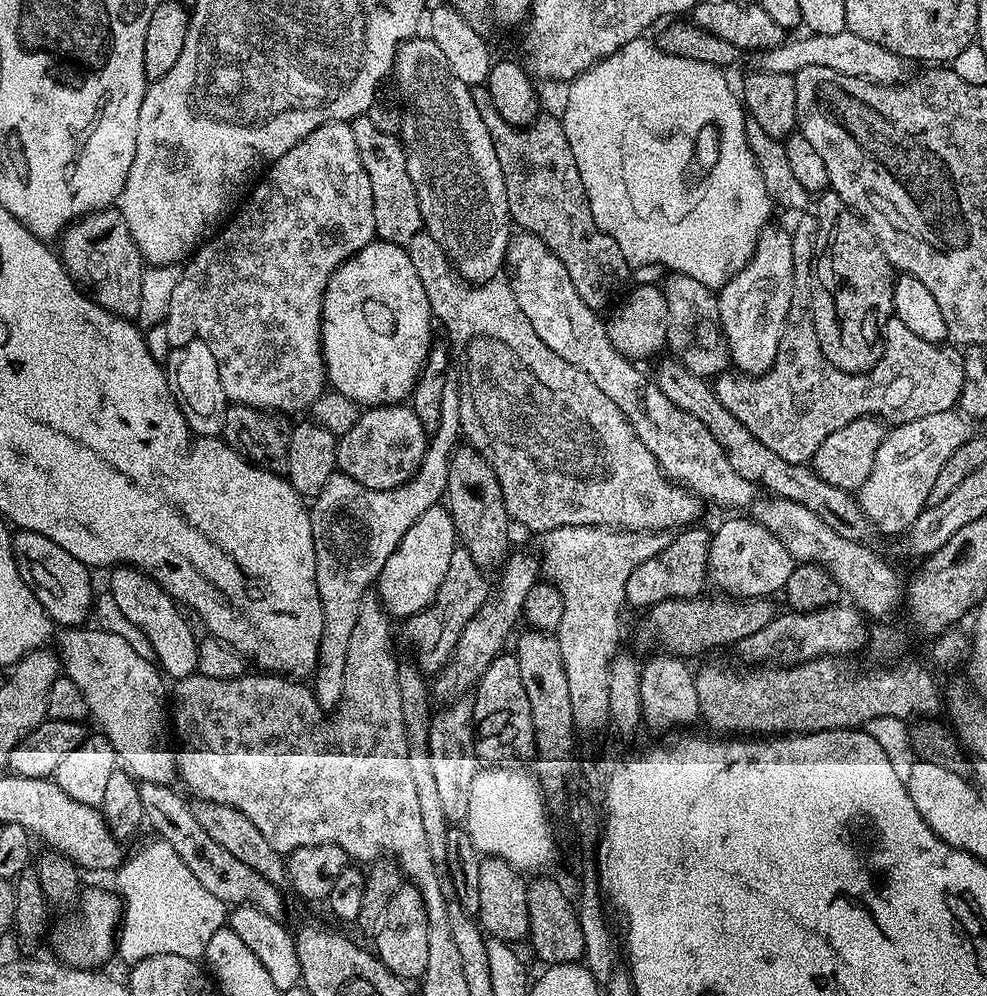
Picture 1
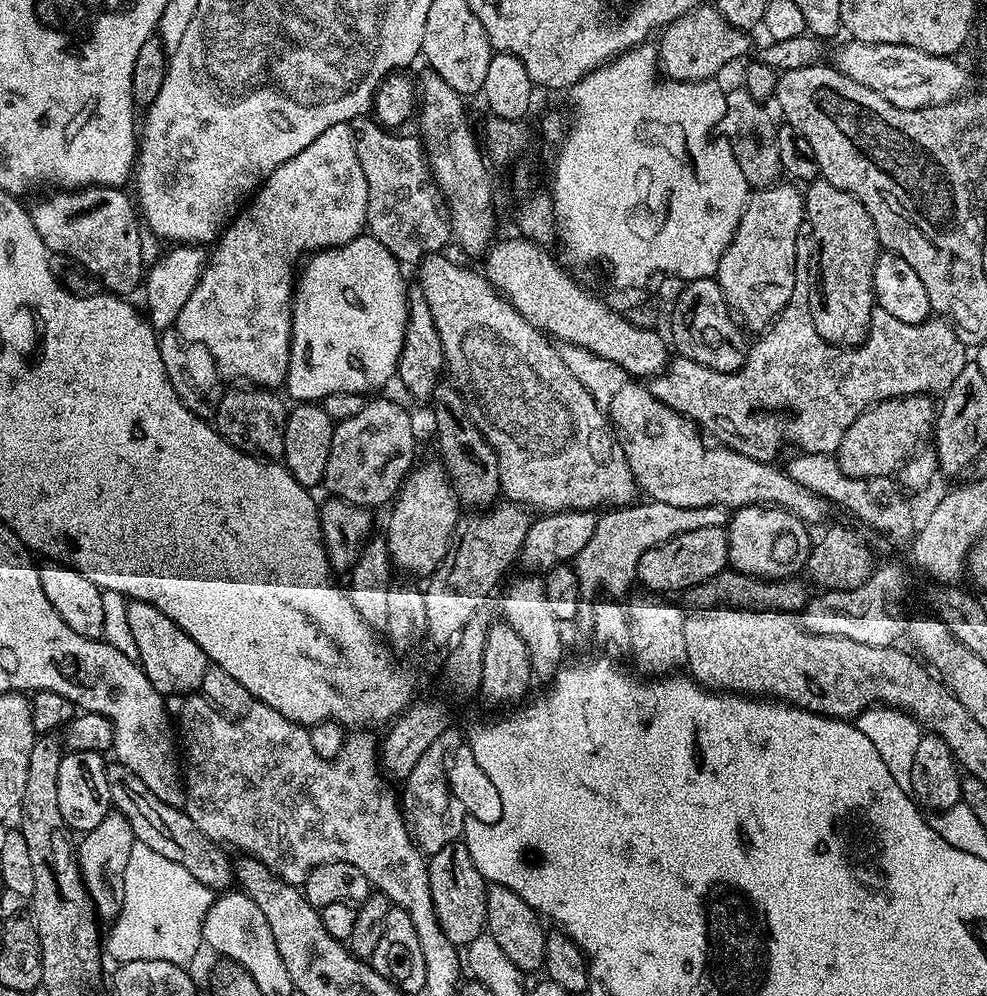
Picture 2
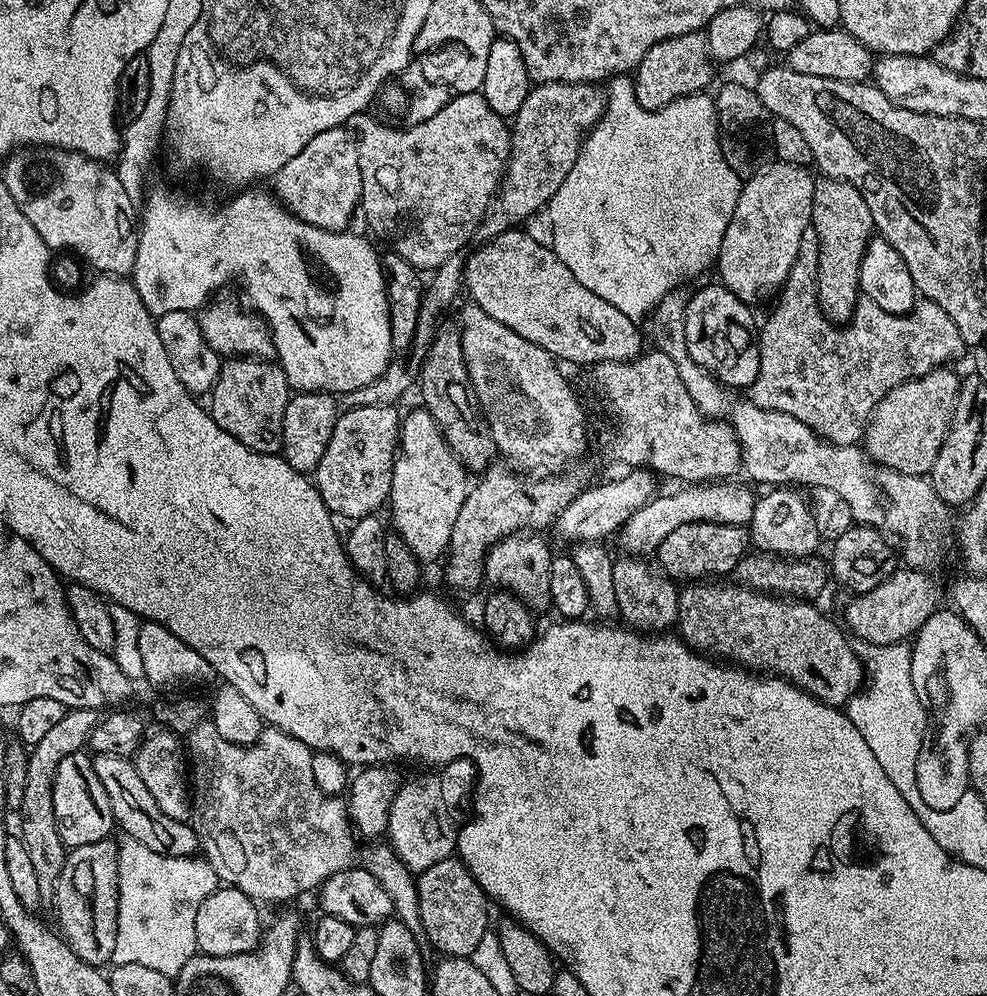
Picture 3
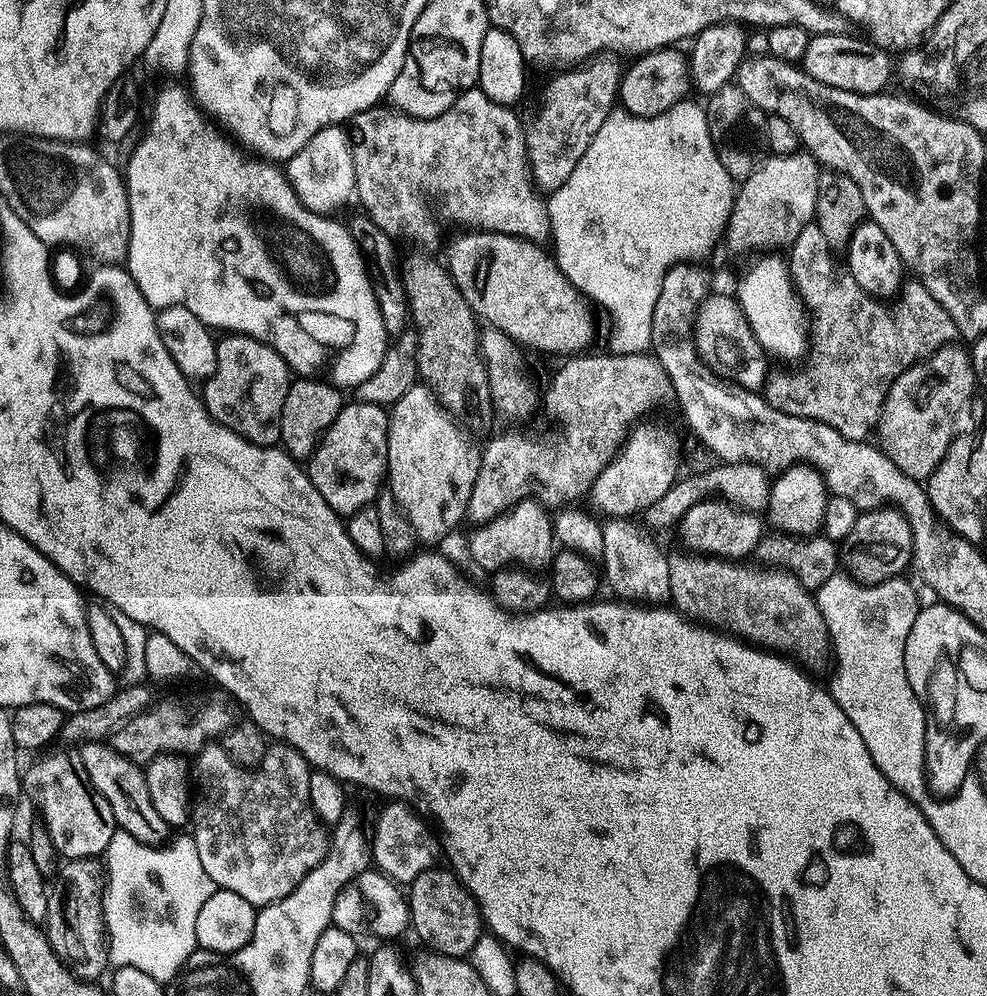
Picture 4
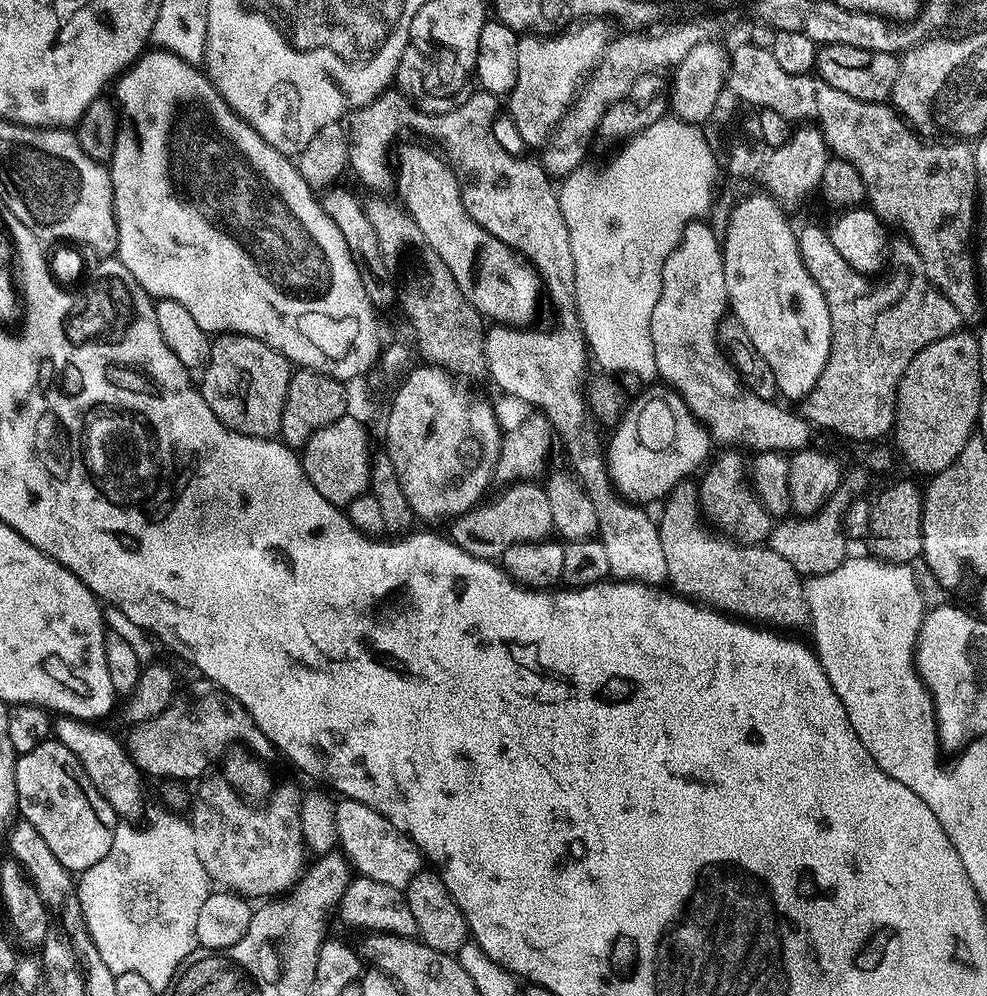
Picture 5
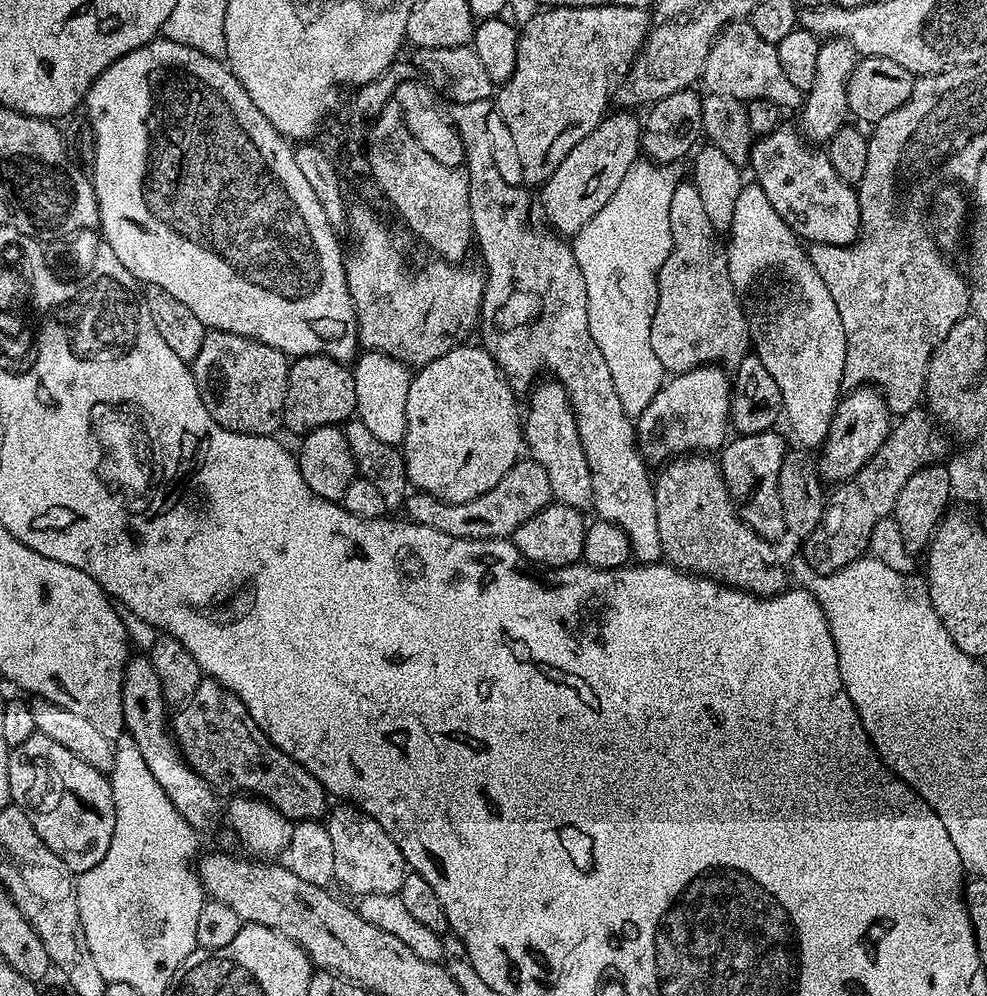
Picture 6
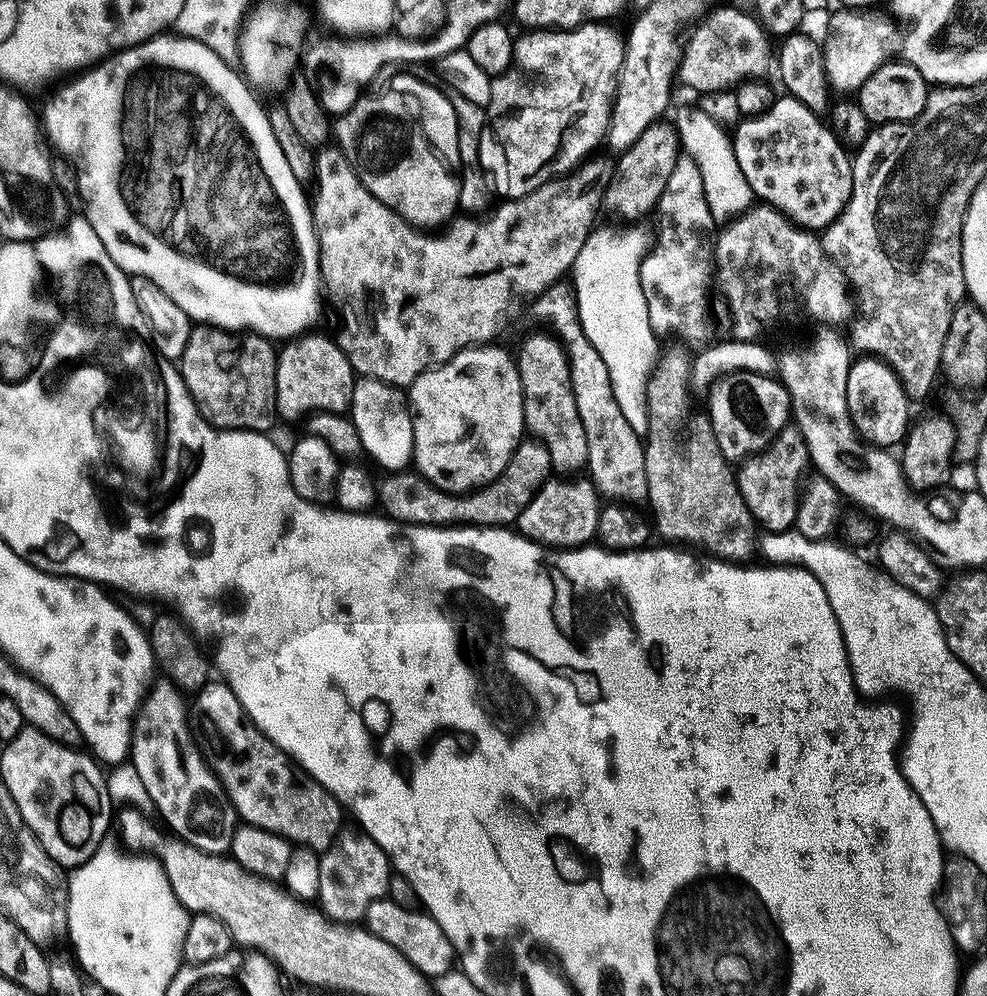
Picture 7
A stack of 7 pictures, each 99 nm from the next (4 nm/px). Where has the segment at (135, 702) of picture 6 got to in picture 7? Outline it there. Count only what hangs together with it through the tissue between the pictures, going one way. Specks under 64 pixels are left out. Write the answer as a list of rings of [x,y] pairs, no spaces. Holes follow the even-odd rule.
[[[156,678],[151,681],[132,725],[130,762],[135,765],[138,776],[142,778],[142,784],[146,786],[151,805],[156,806],[165,822],[176,831],[173,833],[179,839],[198,846],[198,850],[203,852],[224,854],[231,849],[232,839],[238,827],[236,807],[230,802],[226,790],[212,771],[211,763],[205,760],[199,743],[194,739],[194,732],[190,727],[190,708],[189,705],[188,708],[184,705],[184,700],[185,693],[177,688],[173,680]]]

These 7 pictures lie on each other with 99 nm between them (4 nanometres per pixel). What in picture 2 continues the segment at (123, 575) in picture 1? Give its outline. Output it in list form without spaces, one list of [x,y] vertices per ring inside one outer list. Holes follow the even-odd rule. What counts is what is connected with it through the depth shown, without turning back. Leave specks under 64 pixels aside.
[[[128,600],[123,611],[134,638],[135,659],[144,669],[146,678],[150,678],[150,686],[154,686],[154,690],[158,690],[165,698],[195,693],[202,682],[202,674],[206,674],[210,666],[202,646],[198,646],[198,642],[194,642],[194,638],[190,638],[190,634],[182,631],[173,620],[166,618],[162,610],[146,602]]]

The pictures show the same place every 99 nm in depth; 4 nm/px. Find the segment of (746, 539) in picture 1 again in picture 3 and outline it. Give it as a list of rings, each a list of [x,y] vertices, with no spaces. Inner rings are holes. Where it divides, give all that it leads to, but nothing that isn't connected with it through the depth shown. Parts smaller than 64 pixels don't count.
[[[776,486],[766,491],[765,496],[761,495],[756,501],[752,517],[746,525],[746,531],[750,537],[750,544],[753,549],[761,552],[771,552],[774,556],[787,556],[789,558],[808,558],[819,544],[822,544],[822,537],[812,516],[812,509],[809,501],[799,496],[799,491],[788,486]]]

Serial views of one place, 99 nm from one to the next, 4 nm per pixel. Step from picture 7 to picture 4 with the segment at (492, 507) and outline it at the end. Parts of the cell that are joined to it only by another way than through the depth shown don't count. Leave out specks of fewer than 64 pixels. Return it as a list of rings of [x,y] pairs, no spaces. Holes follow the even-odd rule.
[[[536,498],[520,500],[495,516],[493,520],[475,525],[471,530],[473,532],[468,536],[468,552],[472,555],[473,562],[480,568],[495,570],[509,566],[527,566],[529,569],[536,570],[541,567],[539,564],[547,565],[554,555],[552,516],[549,509]]]

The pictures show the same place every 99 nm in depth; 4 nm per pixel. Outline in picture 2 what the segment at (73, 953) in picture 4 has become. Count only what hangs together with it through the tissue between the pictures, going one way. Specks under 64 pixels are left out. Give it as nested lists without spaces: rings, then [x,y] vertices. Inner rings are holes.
[[[109,810],[106,818],[102,818],[102,822],[94,826],[94,830],[83,833],[79,840],[75,858],[80,870],[80,878],[84,881],[84,891],[88,894],[95,915],[101,921],[111,922],[120,913],[120,907],[124,901],[126,862],[130,862],[130,850],[132,845],[137,843],[136,835],[132,832],[130,822],[124,815],[115,810]]]

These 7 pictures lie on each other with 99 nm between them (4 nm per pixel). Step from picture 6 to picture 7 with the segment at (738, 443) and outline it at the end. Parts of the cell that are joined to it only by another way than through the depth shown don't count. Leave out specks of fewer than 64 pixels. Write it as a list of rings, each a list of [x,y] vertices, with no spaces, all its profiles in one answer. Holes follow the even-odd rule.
[[[789,426],[782,429],[764,451],[749,456],[739,465],[736,481],[740,493],[753,520],[765,533],[787,532],[795,525],[798,489],[805,475],[804,467],[807,469],[809,464],[808,447],[802,434],[796,427]]]

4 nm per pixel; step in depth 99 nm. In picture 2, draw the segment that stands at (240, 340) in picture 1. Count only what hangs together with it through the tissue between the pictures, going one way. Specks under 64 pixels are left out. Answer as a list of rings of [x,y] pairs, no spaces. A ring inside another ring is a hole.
[[[351,123],[330,126],[330,130],[318,134],[306,150],[278,165],[256,189],[247,207],[221,231],[190,298],[186,298],[182,310],[176,315],[175,331],[190,342],[206,346],[225,381],[279,389],[279,384],[281,387],[288,379],[292,302],[298,265],[311,253],[349,244],[361,235],[368,223],[367,205],[366,174],[362,174],[362,162],[358,162]]]

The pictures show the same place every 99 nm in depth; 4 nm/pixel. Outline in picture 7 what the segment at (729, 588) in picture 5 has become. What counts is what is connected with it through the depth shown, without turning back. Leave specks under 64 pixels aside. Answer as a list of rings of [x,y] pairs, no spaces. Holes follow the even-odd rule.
[[[668,352],[665,356],[663,353],[657,359],[656,369],[653,370],[646,386],[648,430],[644,440],[644,457],[648,487],[646,504],[647,507],[652,507],[650,520],[655,531],[657,528],[668,539],[665,541],[673,545],[687,546],[718,560],[748,562],[751,561],[748,559],[758,552],[758,525],[742,498],[733,465],[722,454],[722,446],[718,446],[712,423],[701,409],[699,412],[698,409],[692,408],[693,395],[690,393],[689,383],[691,366],[689,353]]]

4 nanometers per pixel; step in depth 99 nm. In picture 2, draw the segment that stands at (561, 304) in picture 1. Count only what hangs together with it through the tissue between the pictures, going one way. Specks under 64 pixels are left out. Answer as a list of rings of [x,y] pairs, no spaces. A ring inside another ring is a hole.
[[[573,344],[563,345],[560,348],[560,357],[562,362],[566,362],[566,366],[570,366],[570,374],[574,374],[574,378],[578,378],[582,386],[586,386],[586,390],[592,395],[596,405],[607,416],[609,424],[612,425],[624,449],[637,485],[643,491],[645,488],[652,500],[666,502],[670,506],[693,507],[694,509],[698,506],[722,506],[735,510],[748,508],[751,504],[763,504],[784,508],[810,526],[814,526],[814,523],[825,516],[828,504],[824,497],[806,490],[802,482],[794,482],[794,478],[790,478],[783,467],[775,468],[775,463],[756,461],[727,446],[715,448],[714,445],[707,444],[704,441],[705,433],[695,421],[689,420],[682,413],[676,412],[676,409],[657,400],[652,395],[651,387],[644,385],[643,388],[640,385],[643,383],[637,382],[629,372],[622,370],[622,366],[598,354],[587,352],[584,348],[575,348]]]

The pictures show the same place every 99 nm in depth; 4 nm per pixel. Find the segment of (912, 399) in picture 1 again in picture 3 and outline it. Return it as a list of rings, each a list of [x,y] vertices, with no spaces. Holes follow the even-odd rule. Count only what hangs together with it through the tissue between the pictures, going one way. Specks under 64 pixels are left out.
[[[809,227],[806,230],[806,234],[802,234],[802,246],[798,246],[798,258],[794,258],[794,266],[790,266],[788,280],[778,293],[778,299],[775,301],[775,303],[777,302],[776,309],[769,314],[768,321],[764,324],[764,329],[759,329],[760,369],[758,370],[758,376],[754,378],[754,382],[750,387],[750,399],[753,404],[758,405],[760,408],[781,412],[789,421],[806,422],[806,426],[813,428],[822,439],[828,440],[831,444],[856,444],[863,437],[864,425],[872,417],[872,411],[876,409],[878,402],[882,402],[882,398],[887,392],[894,390],[894,386],[898,386],[902,382],[917,380],[922,374],[932,372],[936,368],[951,365],[953,363],[951,360],[958,359],[964,351],[966,352],[966,345],[962,334],[958,334],[958,326],[952,321],[950,314],[946,314],[946,310],[942,310],[942,306],[938,306],[932,300],[921,299],[905,316],[899,316],[898,314],[890,314],[886,310],[882,310],[882,306],[874,306],[874,302],[861,299],[852,312],[851,320],[843,326],[834,326],[832,321],[826,319],[824,313],[820,311],[816,298],[817,266],[818,238],[813,228]]]

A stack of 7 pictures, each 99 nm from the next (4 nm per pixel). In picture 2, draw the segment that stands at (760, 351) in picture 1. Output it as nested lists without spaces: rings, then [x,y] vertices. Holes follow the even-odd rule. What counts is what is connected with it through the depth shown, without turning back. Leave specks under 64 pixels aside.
[[[788,182],[757,188],[749,195],[738,230],[734,230],[734,238],[722,254],[714,277],[739,323],[745,329],[753,328],[756,334],[772,327],[776,315],[794,294],[796,243],[806,217],[801,189],[784,183]]]

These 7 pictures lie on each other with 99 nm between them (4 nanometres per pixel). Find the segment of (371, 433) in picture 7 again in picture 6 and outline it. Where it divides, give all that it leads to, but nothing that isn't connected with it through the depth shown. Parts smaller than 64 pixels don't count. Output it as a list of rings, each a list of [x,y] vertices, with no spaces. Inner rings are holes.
[[[364,350],[355,357],[352,377],[356,395],[355,415],[379,441],[393,446],[403,445],[406,434],[406,398],[410,394],[413,377],[409,365],[381,352]]]

